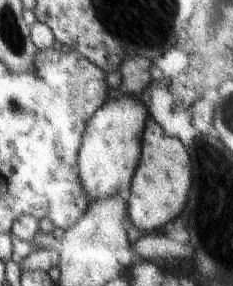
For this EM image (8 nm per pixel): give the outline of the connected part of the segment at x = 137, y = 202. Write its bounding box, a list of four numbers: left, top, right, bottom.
[126,116,190,232]

